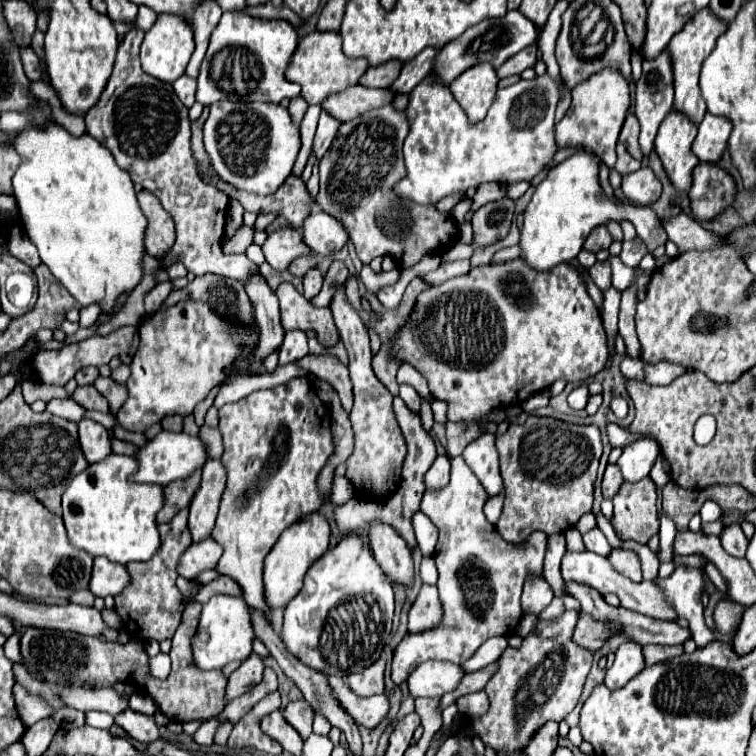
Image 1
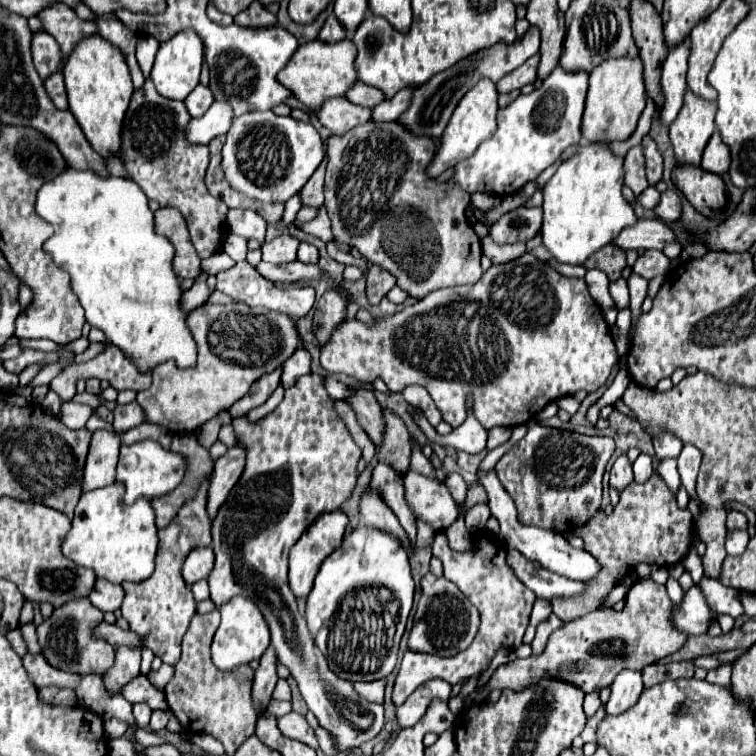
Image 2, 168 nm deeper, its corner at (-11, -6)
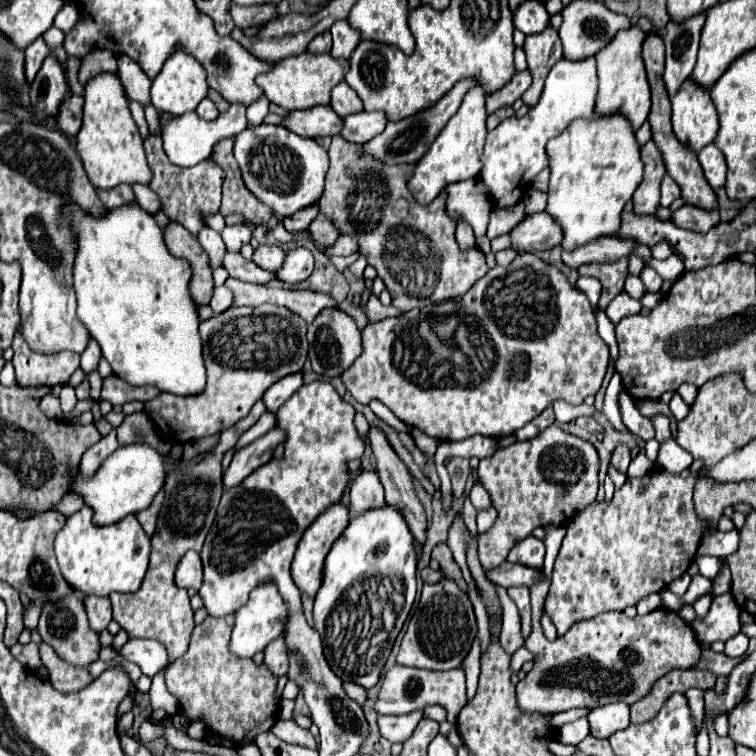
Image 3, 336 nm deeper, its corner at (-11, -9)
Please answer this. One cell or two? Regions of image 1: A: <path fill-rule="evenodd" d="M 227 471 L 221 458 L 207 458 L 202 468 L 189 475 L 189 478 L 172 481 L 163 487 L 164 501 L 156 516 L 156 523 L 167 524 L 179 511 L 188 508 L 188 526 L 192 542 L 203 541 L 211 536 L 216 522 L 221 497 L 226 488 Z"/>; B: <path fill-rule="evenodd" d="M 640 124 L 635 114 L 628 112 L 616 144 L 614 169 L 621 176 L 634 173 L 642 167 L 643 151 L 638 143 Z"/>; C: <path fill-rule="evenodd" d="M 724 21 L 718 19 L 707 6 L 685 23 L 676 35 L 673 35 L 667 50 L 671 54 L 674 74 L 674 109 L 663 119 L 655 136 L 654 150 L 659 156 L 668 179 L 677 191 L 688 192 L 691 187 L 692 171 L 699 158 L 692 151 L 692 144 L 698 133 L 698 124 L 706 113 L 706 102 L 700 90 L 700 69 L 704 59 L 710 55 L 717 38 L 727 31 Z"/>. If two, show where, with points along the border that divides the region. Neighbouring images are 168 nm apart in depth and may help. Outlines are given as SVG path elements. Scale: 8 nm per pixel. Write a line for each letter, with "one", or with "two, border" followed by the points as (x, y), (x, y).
A: two, border (202, 468), (201, 478), (192, 495), (189, 508)
B: two, border (618, 142), (634, 158), (641, 162)
C: two, border (674, 108), (686, 114), (698, 123)

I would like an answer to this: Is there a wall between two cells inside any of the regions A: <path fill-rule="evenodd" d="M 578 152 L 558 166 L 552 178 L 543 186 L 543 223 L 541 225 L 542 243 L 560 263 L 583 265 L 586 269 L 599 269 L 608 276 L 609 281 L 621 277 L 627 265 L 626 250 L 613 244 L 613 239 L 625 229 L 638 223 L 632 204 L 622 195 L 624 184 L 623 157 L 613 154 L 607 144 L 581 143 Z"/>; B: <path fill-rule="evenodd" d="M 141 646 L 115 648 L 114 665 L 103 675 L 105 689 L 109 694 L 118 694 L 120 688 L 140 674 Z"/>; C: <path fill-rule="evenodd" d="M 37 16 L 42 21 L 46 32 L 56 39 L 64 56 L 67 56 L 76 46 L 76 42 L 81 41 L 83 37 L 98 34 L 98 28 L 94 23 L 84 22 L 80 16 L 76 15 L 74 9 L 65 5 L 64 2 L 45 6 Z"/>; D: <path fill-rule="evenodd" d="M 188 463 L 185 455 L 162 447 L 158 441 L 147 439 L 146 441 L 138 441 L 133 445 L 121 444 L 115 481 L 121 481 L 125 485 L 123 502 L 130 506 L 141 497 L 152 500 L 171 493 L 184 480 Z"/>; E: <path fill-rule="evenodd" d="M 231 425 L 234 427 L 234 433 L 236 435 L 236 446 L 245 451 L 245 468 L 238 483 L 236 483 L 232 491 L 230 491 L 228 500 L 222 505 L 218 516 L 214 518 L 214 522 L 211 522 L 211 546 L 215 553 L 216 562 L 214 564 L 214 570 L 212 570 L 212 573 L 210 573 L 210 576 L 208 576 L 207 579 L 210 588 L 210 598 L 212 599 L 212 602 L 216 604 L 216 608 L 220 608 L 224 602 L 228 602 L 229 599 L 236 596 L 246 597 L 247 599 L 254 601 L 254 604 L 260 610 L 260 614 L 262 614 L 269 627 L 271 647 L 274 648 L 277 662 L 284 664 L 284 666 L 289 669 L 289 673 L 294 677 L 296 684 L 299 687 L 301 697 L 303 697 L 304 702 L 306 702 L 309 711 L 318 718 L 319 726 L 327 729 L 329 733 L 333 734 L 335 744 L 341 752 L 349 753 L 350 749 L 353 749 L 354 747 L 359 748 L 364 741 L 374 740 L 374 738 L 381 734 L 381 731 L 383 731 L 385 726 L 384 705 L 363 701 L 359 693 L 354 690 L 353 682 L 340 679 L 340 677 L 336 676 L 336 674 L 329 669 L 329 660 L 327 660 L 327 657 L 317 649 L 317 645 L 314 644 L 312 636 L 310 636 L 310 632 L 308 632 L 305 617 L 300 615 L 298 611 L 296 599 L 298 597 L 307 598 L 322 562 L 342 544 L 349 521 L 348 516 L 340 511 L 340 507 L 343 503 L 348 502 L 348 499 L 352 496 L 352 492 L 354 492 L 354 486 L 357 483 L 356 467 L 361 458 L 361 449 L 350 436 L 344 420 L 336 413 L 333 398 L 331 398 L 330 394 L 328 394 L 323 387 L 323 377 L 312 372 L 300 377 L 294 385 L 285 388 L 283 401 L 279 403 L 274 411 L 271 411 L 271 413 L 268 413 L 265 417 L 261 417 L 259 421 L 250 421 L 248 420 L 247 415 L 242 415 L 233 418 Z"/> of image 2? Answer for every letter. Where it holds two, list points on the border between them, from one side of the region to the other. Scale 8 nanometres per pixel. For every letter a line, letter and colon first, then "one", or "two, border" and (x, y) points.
A: two, border (612, 242), (606, 243), (594, 252), (583, 264)
B: one
C: one
D: one
E: two, border (339, 510), (320, 514), (288, 551), (287, 584), (296, 598)

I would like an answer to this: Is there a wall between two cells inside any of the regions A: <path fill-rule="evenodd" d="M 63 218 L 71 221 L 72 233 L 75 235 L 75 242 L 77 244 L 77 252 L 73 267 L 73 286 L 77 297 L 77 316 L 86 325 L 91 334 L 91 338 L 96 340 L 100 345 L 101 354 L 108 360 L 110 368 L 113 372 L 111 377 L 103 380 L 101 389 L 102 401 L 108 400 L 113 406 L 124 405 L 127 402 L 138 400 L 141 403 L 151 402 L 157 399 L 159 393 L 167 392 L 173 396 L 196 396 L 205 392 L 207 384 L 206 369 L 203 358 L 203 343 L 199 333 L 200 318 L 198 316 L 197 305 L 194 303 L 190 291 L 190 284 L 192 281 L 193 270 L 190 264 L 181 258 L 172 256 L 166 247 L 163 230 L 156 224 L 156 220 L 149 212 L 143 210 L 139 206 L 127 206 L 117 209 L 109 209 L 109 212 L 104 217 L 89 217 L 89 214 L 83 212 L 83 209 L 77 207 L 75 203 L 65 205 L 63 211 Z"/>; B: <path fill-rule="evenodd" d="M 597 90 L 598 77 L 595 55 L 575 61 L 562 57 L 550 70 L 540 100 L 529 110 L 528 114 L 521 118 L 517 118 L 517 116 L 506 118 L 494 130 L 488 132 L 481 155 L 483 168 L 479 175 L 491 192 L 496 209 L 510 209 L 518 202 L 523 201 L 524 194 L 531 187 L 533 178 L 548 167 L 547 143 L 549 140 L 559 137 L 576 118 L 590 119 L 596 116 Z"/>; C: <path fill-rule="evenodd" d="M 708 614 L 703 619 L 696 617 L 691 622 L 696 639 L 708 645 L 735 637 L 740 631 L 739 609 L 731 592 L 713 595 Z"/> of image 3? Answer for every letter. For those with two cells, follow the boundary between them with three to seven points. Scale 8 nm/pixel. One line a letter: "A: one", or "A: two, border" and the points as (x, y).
A: two, border (113, 375), (117, 375), (131, 385), (154, 386), (159, 392)
B: one
C: one

